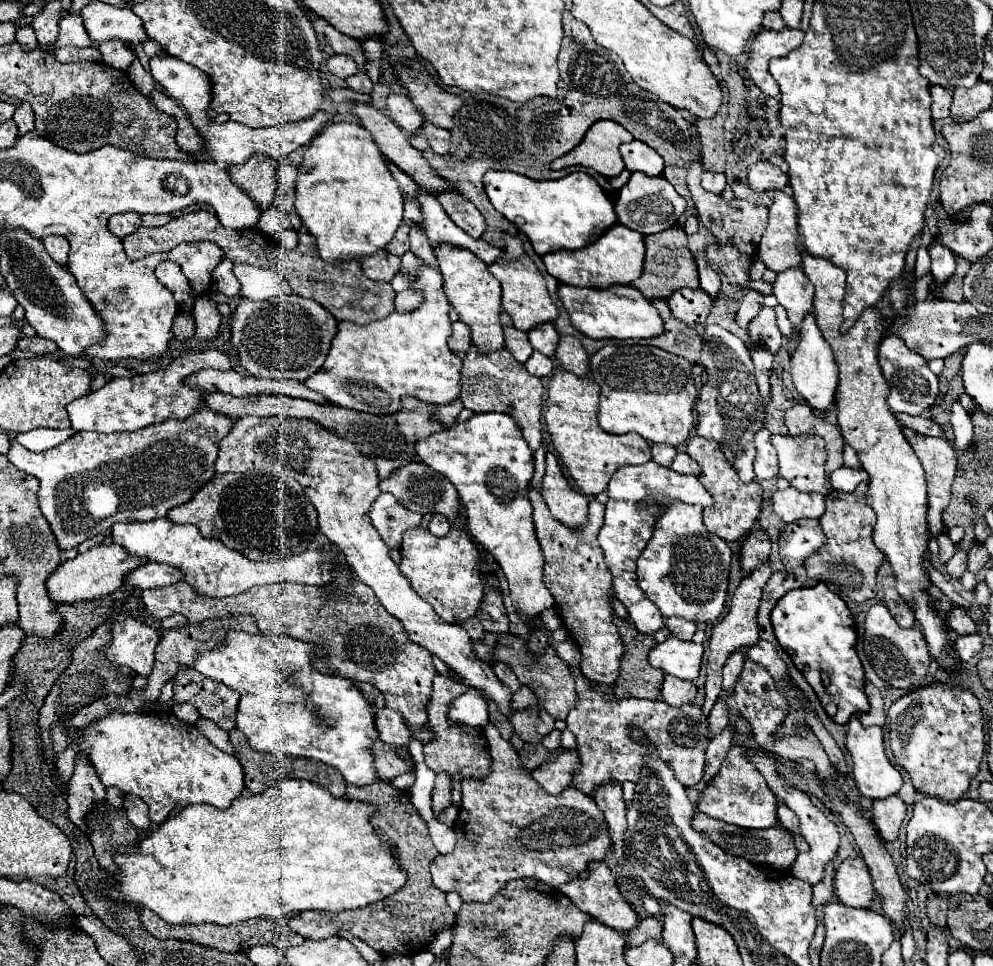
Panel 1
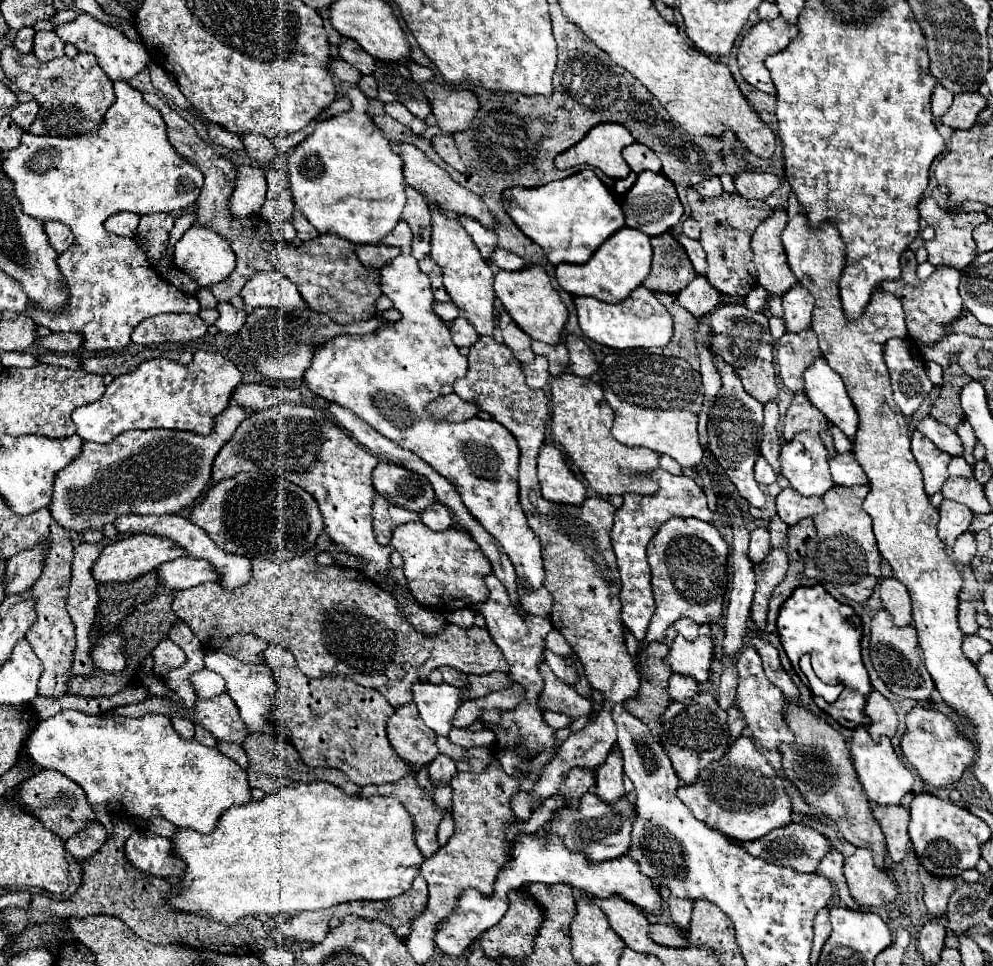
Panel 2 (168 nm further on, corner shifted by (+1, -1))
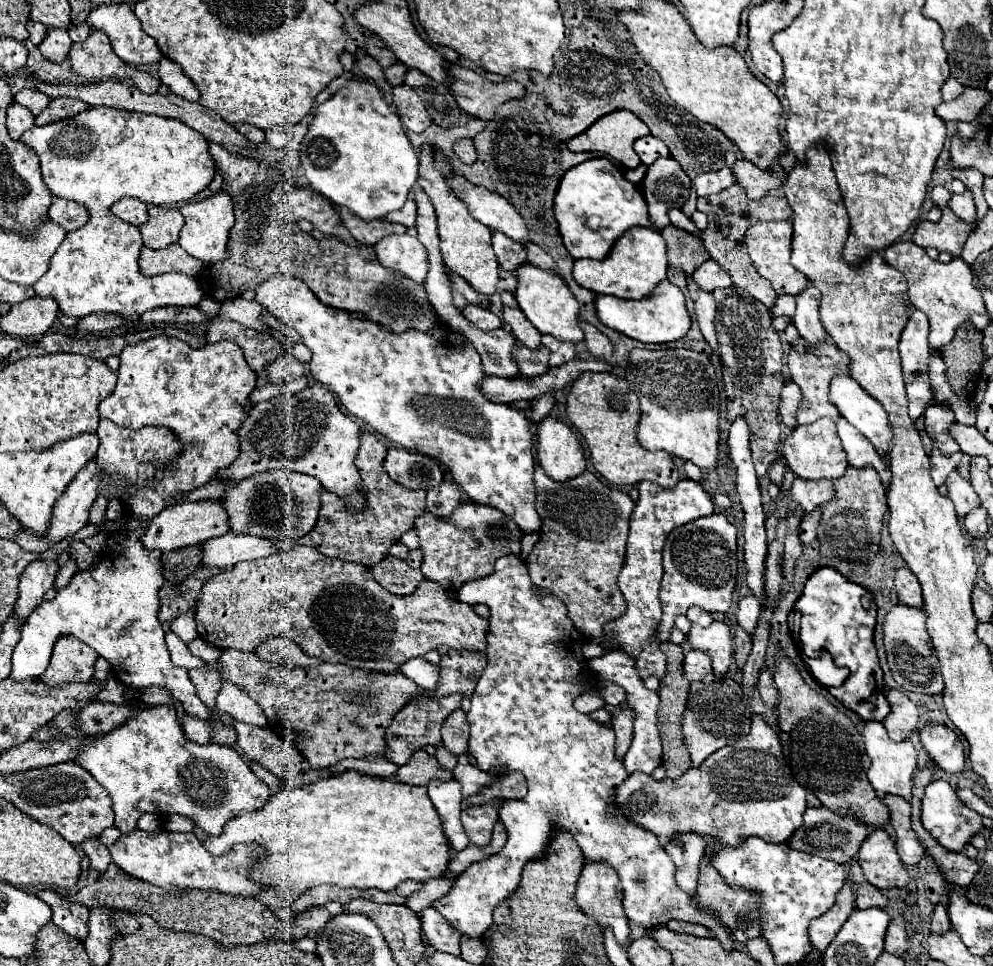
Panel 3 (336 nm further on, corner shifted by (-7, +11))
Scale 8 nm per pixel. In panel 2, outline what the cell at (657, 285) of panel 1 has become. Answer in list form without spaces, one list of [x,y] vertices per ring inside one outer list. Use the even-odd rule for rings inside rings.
[[[670,232],[654,236],[650,242],[654,250],[652,270],[642,284],[650,292],[678,294],[696,278],[686,250]]]

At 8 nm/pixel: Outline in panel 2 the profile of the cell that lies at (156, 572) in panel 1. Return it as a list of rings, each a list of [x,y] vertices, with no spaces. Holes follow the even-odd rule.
[[[176,558],[160,568],[156,568],[158,574],[158,584],[168,586],[170,590],[184,590],[192,588],[204,582],[218,582],[216,570],[204,560],[192,560],[192,558]]]

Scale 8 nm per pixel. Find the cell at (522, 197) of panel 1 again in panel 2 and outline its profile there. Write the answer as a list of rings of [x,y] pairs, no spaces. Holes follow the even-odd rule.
[[[582,170],[540,188],[508,188],[502,192],[502,204],[514,224],[530,240],[542,246],[554,266],[562,262],[588,262],[596,248],[624,226],[624,212],[620,204],[592,170]]]

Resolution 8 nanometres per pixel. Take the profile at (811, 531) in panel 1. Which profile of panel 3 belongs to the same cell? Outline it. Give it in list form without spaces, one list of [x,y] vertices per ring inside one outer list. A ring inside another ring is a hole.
[[[820,508],[804,514],[802,524],[800,524],[800,540],[802,540],[802,544],[810,544],[816,538],[818,522],[820,522]]]

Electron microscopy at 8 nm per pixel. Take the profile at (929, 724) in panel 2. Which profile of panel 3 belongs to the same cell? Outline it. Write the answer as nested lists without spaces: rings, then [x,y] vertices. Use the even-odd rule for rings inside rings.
[[[928,724],[920,730],[920,740],[942,770],[954,774],[964,768],[964,748],[954,730],[942,724]]]

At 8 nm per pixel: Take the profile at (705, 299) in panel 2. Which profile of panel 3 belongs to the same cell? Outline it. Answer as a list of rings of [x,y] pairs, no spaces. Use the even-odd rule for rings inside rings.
[[[708,260],[702,266],[698,266],[694,270],[694,274],[692,274],[692,280],[696,284],[700,284],[702,290],[708,290],[708,292],[712,292],[714,288],[728,288],[728,286],[732,286],[730,274],[724,268],[720,268],[714,260]]]

